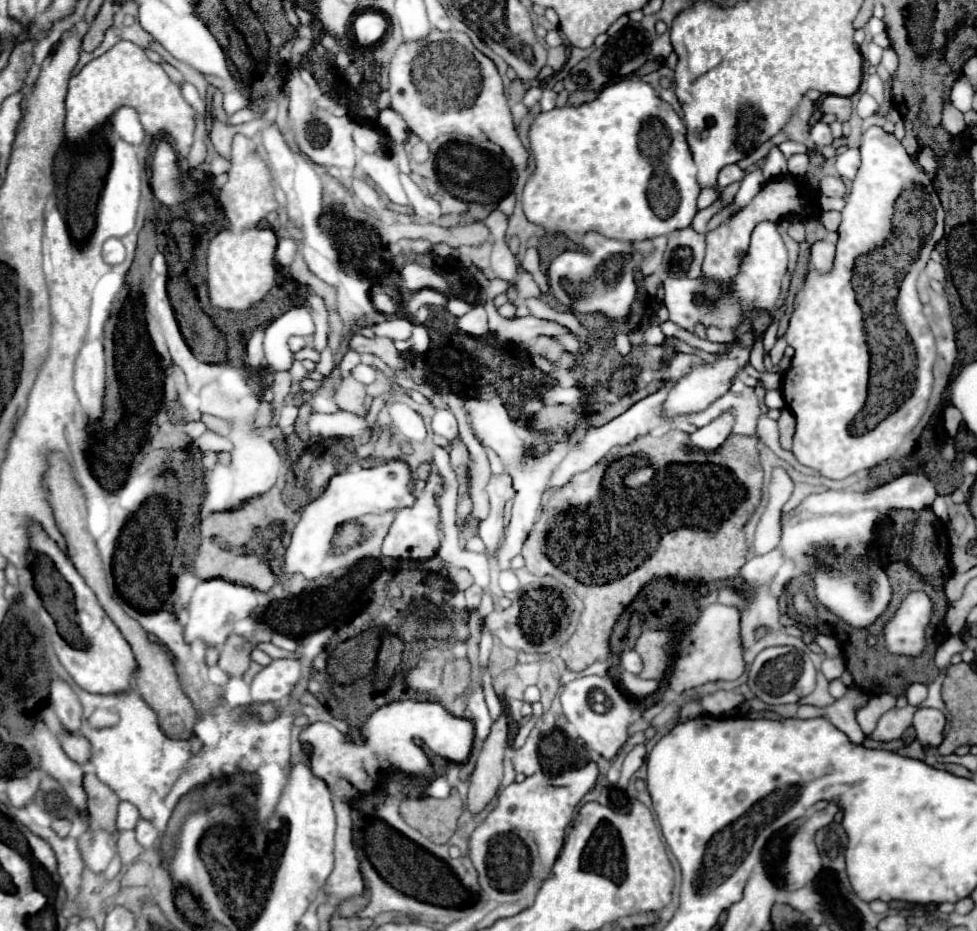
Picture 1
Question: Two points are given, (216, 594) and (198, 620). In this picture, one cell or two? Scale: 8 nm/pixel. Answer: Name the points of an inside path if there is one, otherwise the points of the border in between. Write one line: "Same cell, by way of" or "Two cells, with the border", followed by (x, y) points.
Same cell, by way of (208, 609)

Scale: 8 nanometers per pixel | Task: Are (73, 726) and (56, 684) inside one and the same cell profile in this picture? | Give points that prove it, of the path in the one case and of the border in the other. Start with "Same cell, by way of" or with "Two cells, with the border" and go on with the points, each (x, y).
Same cell, by way of (76, 713)

